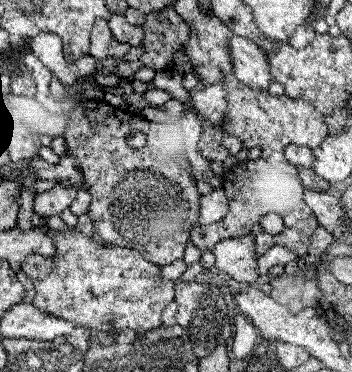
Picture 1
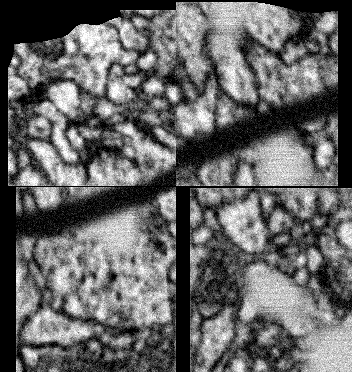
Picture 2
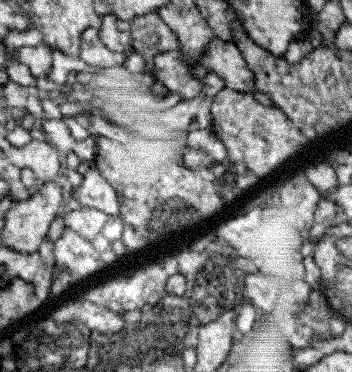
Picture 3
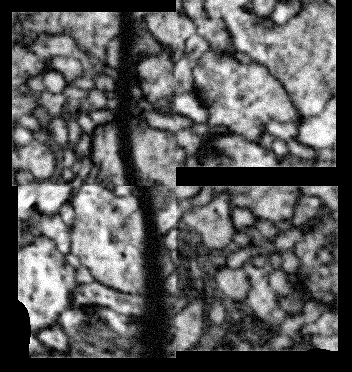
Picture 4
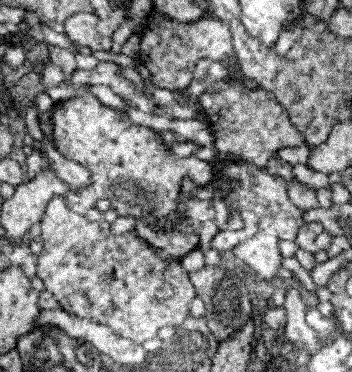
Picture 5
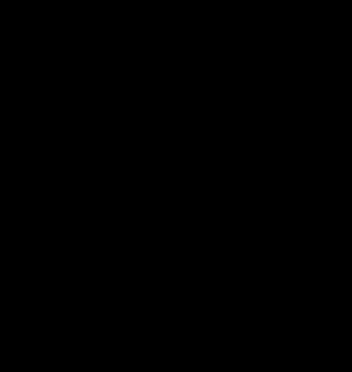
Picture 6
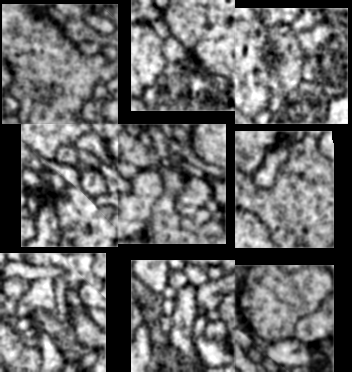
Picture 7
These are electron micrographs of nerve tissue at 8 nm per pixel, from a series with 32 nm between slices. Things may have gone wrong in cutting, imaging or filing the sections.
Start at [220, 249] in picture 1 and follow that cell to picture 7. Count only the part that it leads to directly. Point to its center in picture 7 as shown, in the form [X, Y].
[151, 267]

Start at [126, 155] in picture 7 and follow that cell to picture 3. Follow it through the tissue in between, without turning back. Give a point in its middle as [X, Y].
[39, 155]

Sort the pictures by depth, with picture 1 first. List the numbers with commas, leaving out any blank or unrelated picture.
1, 2, 3, 4, 5, 7

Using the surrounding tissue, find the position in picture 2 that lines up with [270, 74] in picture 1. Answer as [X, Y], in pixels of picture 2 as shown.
[260, 91]

